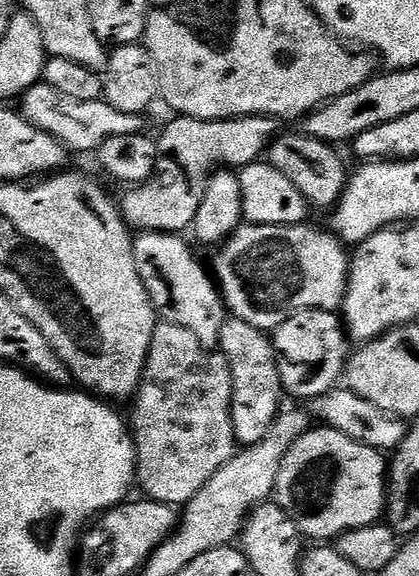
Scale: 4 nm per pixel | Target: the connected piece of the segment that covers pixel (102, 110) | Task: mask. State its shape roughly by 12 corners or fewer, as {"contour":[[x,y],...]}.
{"contour":[[38,83],[21,113],[68,152],[137,135],[143,115]]}

